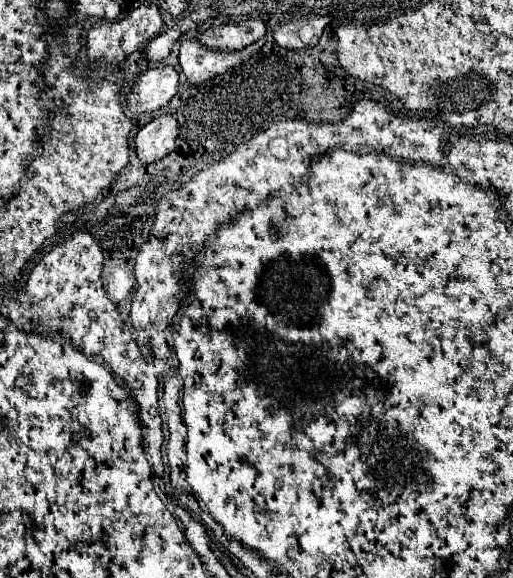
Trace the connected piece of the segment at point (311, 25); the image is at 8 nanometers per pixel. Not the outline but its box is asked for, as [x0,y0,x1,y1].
[274,18,328,50]

